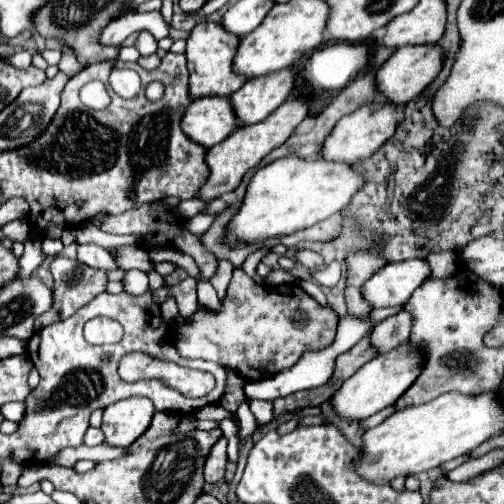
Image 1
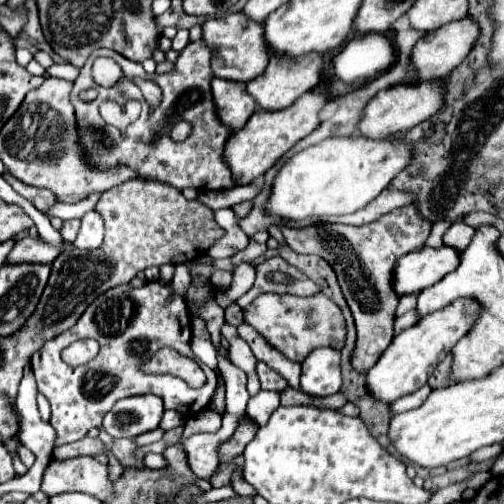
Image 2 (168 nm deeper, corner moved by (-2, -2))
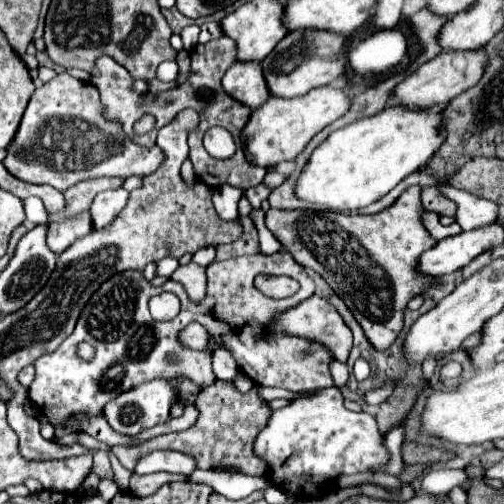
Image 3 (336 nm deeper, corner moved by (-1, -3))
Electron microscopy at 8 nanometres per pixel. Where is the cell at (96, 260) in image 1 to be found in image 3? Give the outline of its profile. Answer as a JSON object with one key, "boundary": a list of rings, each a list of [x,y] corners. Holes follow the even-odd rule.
{"boundary":[[[125,189],[97,193],[93,199],[93,205],[91,205],[91,217],[93,217],[95,229],[109,225],[123,211],[127,199],[129,199],[129,191],[125,191]]]}

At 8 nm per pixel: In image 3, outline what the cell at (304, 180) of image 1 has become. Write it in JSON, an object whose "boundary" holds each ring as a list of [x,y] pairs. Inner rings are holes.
{"boundary":[[[391,105],[377,115],[359,119],[339,131],[333,131],[311,155],[297,181],[297,197],[319,203],[335,213],[347,213],[371,205],[389,193],[399,181],[427,165],[433,153],[445,141],[441,127],[443,109],[413,111],[403,105]]]}

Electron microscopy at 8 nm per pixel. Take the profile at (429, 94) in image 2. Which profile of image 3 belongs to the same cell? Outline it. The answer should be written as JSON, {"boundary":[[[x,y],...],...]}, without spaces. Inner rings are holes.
{"boundary":[[[485,49],[441,53],[435,59],[421,65],[413,75],[409,75],[403,83],[397,85],[395,95],[399,97],[399,105],[405,105],[409,109],[435,109],[443,103],[447,105],[461,91],[467,91],[469,87],[473,87],[473,83],[479,83],[481,75],[485,73],[487,63],[489,59],[485,59]]]}

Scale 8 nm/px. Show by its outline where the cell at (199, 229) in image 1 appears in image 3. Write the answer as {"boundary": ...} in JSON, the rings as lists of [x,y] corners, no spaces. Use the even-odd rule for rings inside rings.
{"boundary":[[[225,185],[225,187],[217,187],[213,193],[212,202],[217,211],[217,215],[225,221],[233,221],[239,217],[237,213],[237,203],[243,195],[243,189],[239,187],[231,187],[231,185]]]}

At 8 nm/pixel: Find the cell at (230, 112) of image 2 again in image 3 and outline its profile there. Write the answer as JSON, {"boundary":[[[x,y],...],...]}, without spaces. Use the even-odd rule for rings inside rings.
{"boundary":[[[235,61],[223,77],[225,91],[251,109],[261,107],[269,99],[269,87],[261,75],[261,63]]]}

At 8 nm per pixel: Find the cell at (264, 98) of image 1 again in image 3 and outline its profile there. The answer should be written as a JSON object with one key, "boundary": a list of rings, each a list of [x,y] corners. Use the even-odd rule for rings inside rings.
{"boundary":[[[291,31],[287,33],[275,49],[261,61],[263,75],[273,95],[279,97],[299,97],[315,87],[329,85],[345,73],[347,55],[345,55],[345,35],[333,31]]]}

